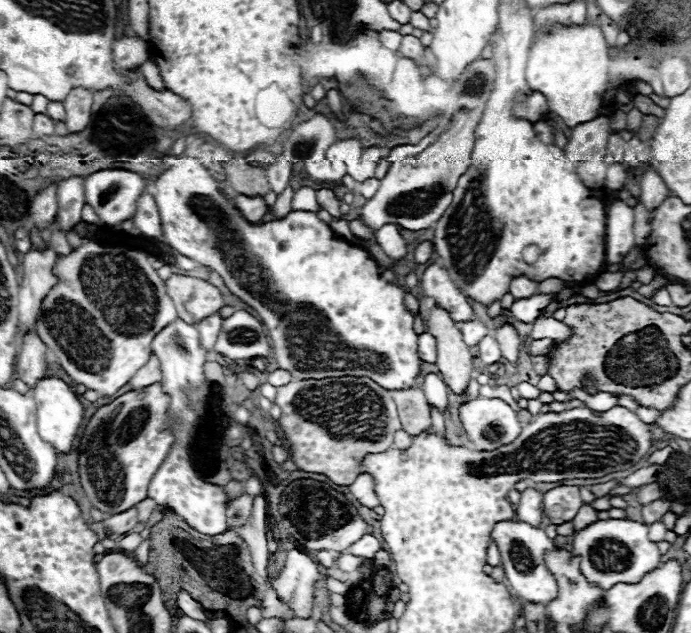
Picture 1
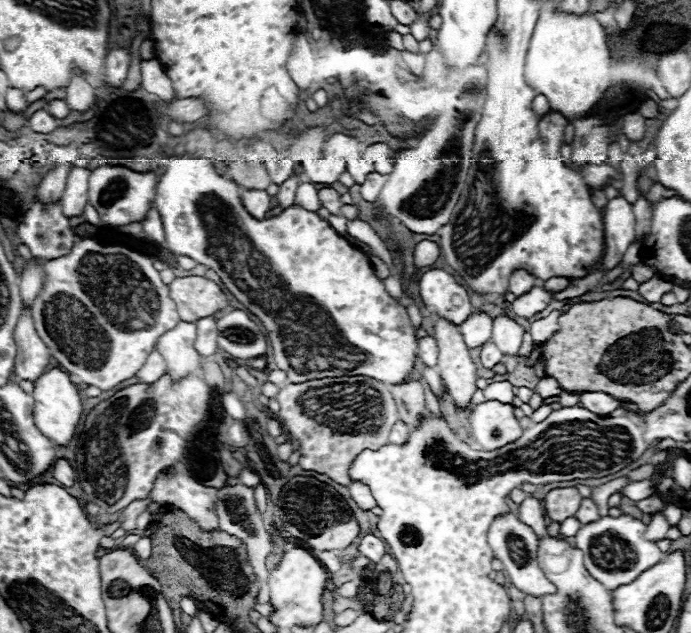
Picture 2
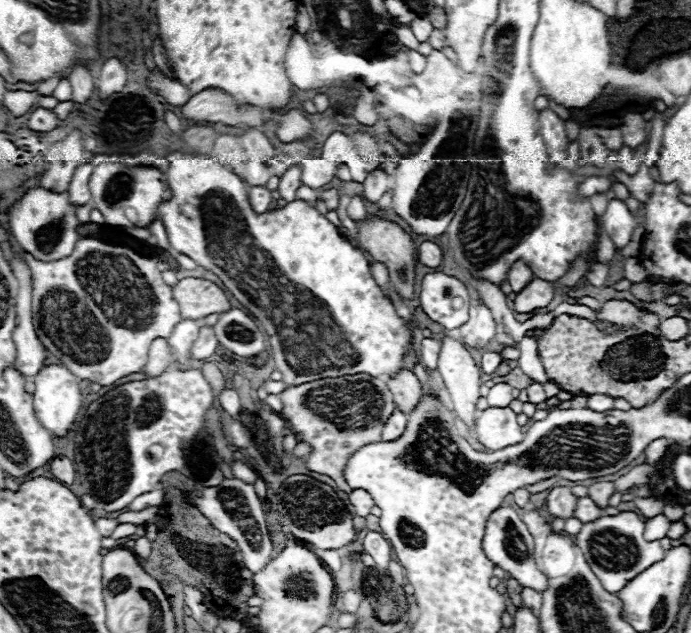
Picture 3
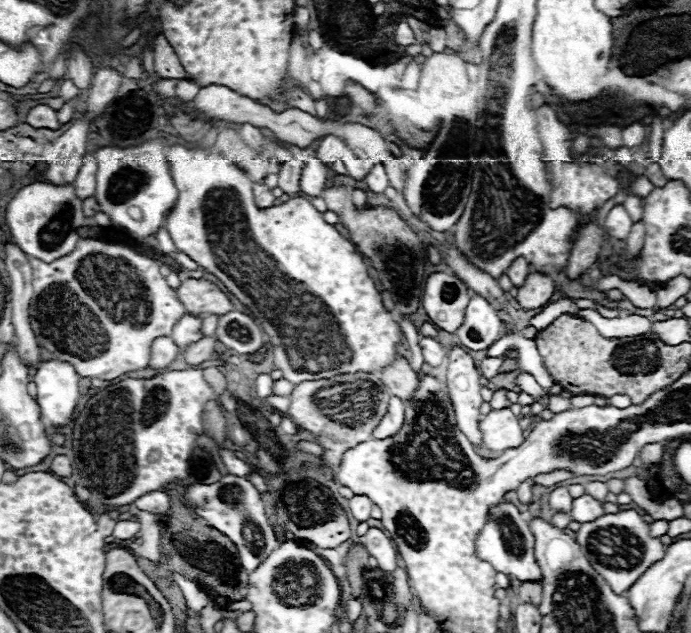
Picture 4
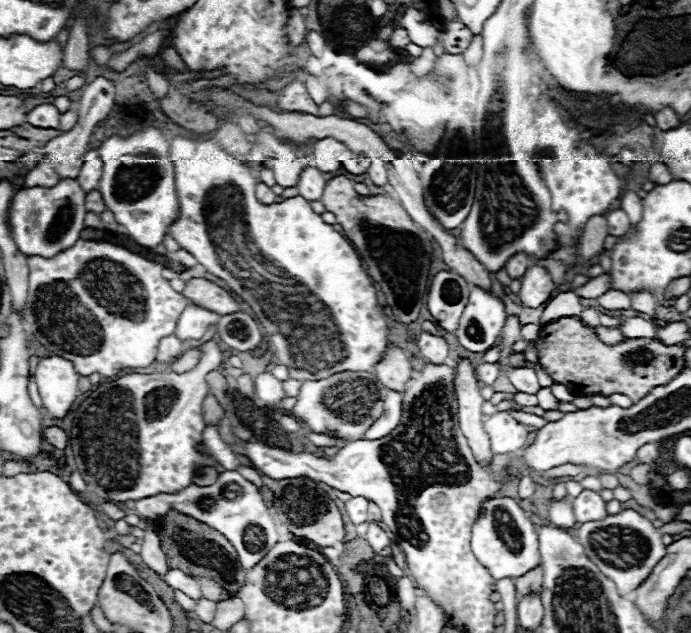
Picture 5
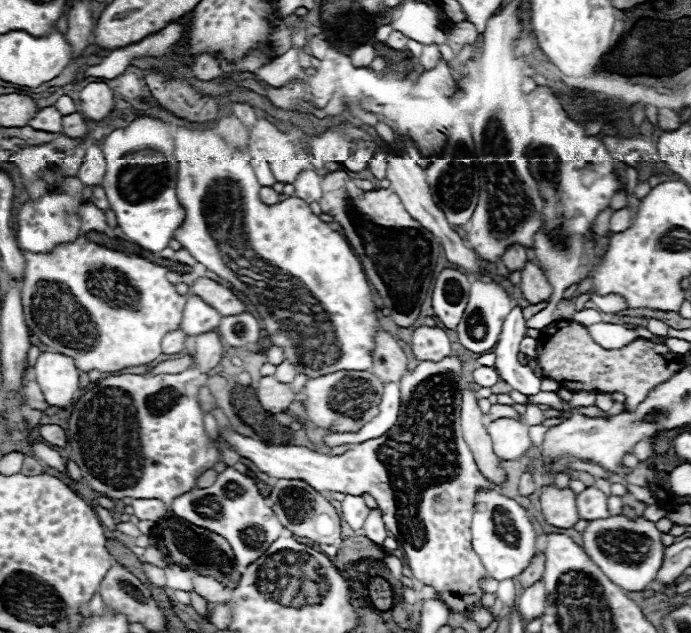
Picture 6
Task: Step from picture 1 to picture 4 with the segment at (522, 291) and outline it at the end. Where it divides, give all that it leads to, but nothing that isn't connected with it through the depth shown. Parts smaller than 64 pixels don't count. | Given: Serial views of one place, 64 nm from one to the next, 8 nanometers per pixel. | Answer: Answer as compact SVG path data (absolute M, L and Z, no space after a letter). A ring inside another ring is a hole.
M516 258L516 260L510 264L510 268L508 268L506 274L508 274L508 278L512 280L512 284L520 288L530 272L532 272L532 266L530 266L524 258Z

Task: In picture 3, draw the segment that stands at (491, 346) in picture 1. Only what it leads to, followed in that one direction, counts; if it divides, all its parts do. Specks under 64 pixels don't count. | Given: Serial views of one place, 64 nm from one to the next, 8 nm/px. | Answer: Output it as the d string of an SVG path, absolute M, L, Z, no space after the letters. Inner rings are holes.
M486 352L486 354L482 356L480 368L482 368L482 372L484 372L484 374L494 374L494 370L498 368L498 364L500 364L500 362L502 362L500 354L496 354L496 352Z

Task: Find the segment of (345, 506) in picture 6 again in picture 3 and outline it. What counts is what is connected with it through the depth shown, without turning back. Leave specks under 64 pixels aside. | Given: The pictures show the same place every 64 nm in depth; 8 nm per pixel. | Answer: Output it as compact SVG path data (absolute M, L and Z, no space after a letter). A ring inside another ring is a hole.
M354 490L350 494L350 504L354 506L356 516L366 518L370 514L370 508L374 506L374 500L372 500L372 496L366 490Z

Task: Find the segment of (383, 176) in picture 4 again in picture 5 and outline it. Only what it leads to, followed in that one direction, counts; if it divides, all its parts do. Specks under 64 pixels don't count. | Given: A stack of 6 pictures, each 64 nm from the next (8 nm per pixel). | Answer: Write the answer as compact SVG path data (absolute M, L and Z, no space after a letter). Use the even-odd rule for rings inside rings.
M372 162L368 174L370 174L370 180L372 180L376 186L384 186L384 184L388 182L388 180L386 180L386 168L384 168L382 162Z

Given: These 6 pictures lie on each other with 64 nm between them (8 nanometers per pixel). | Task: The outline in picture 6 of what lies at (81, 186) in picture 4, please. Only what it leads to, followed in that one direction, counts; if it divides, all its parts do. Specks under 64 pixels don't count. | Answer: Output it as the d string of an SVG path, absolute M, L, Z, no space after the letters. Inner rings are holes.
M92 144L86 150L84 162L82 162L76 176L84 186L98 186L102 182L104 172L106 172L106 160L104 160L104 154L102 154L102 148Z

